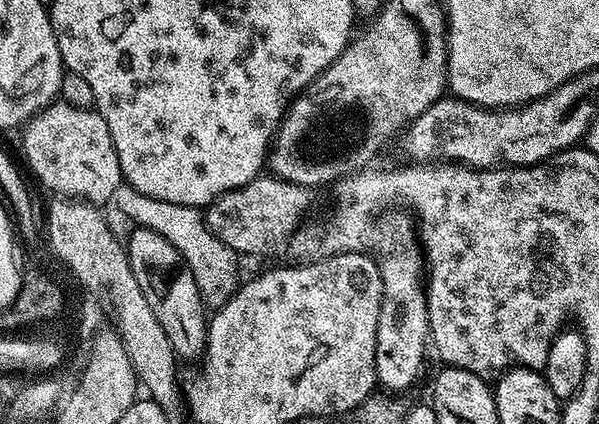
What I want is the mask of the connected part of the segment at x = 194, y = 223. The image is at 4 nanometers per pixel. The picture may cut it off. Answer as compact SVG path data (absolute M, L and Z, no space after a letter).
M128 184L115 188L111 202L112 205L117 205L118 212L123 217L130 218L133 224L151 228L167 240L171 240L173 247L181 253L181 259L187 264L191 276L195 276L195 284L206 307L216 308L231 300L239 285L239 277L237 278L239 255L236 250L223 244L223 240L219 240L210 232L205 215L198 207L157 200L145 196L143 192Z

